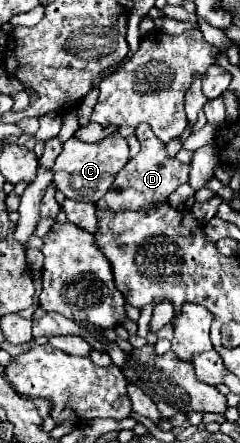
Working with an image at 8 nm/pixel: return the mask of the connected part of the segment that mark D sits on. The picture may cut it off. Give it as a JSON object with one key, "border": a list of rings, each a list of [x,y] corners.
{"border":[[[147,124],[137,126],[137,140],[141,144],[141,152],[131,158],[125,168],[115,176],[113,186],[107,190],[103,200],[97,202],[97,208],[109,212],[123,212],[123,210],[147,210],[153,208],[155,202],[163,202],[179,184],[189,180],[189,166],[181,164],[177,158],[165,156],[165,144],[153,134]]]}

